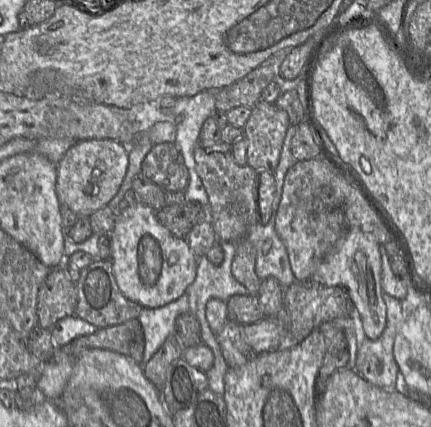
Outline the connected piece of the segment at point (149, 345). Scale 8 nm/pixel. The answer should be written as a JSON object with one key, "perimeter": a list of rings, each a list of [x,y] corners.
{"perimeter":[[[186,292],[177,300],[159,308],[143,308],[137,317],[140,321],[145,338],[143,367],[164,341],[175,333],[176,318],[189,311],[189,301]]]}

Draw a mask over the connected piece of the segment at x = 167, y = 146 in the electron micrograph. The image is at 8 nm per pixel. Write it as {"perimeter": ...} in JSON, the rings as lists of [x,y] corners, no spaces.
{"perimeter":[[[160,143],[146,155],[141,174],[165,192],[185,192],[189,171],[175,143]]]}

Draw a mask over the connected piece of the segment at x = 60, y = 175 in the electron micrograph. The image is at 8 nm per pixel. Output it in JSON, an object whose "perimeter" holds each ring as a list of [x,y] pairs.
{"perimeter":[[[86,139],[86,140],[77,141],[68,149],[68,151],[65,153],[63,158],[57,164],[56,193],[61,203],[61,206],[69,208],[78,217],[89,217],[97,210],[107,206],[108,203],[112,200],[112,198],[117,194],[118,190],[120,189],[123,180],[125,178],[125,175],[127,173],[128,164],[129,164],[129,147],[121,144],[118,141],[111,139]]]}

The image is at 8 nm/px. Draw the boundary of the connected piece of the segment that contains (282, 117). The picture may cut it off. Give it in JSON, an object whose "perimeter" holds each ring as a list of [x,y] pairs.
{"perimeter":[[[258,102],[243,127],[247,141],[247,165],[255,171],[274,174],[285,138],[290,126],[288,114],[276,104]]]}

